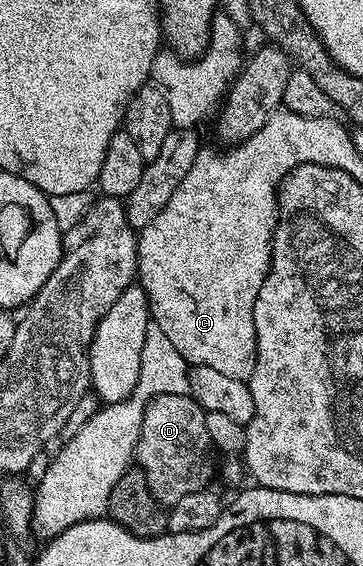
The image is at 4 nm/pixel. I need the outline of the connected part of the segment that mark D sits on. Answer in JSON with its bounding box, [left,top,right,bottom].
[134,394,210,506]

